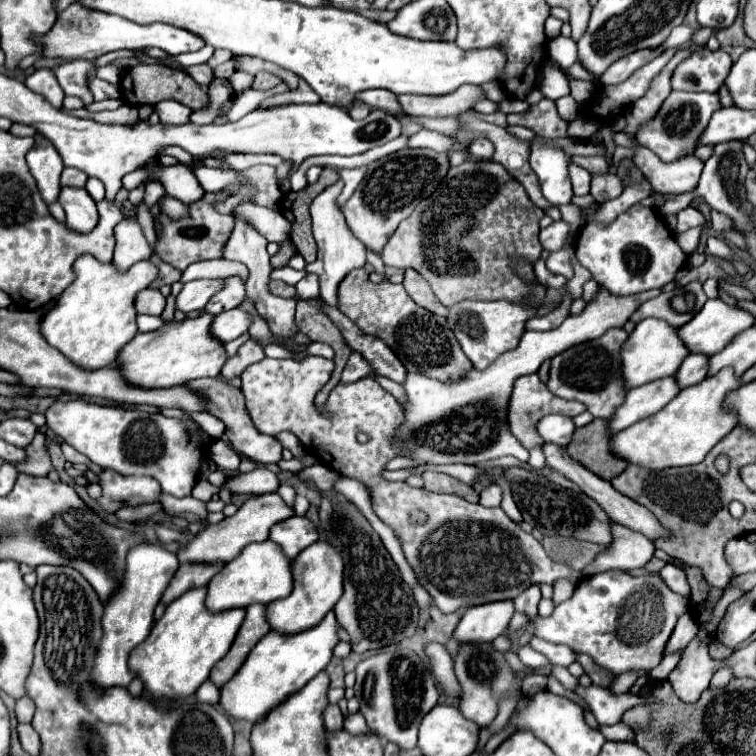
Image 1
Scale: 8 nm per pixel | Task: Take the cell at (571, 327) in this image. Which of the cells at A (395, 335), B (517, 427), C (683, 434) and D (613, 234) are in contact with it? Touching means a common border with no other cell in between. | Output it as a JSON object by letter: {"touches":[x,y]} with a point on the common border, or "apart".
{"A":{"touches":[438,379]},"B":{"touches":[510,399]},"C":"apart","D":{"touches":[626,294]}}

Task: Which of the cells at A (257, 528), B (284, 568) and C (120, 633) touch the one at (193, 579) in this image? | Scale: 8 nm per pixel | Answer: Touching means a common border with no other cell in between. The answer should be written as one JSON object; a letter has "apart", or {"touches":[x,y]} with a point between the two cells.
{"A":{"touches":[201,563]},"B":{"touches":[214,575]},"C":{"touches":[169,582]}}

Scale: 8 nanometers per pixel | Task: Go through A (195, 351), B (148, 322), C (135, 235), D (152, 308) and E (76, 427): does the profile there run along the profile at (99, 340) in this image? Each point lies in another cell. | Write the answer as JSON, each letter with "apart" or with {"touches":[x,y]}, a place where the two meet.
{"A":{"touches":[122,347]},"B":{"touches":[136,323]},"C":{"touches":[130,267]},"D":{"touches":[134,299]},"E":"apart"}

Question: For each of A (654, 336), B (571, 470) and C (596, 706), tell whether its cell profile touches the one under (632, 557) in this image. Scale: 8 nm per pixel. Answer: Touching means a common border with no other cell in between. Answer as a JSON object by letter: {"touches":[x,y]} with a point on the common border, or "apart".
{"A":"apart","B":{"touches":[634,530]},"C":"apart"}

